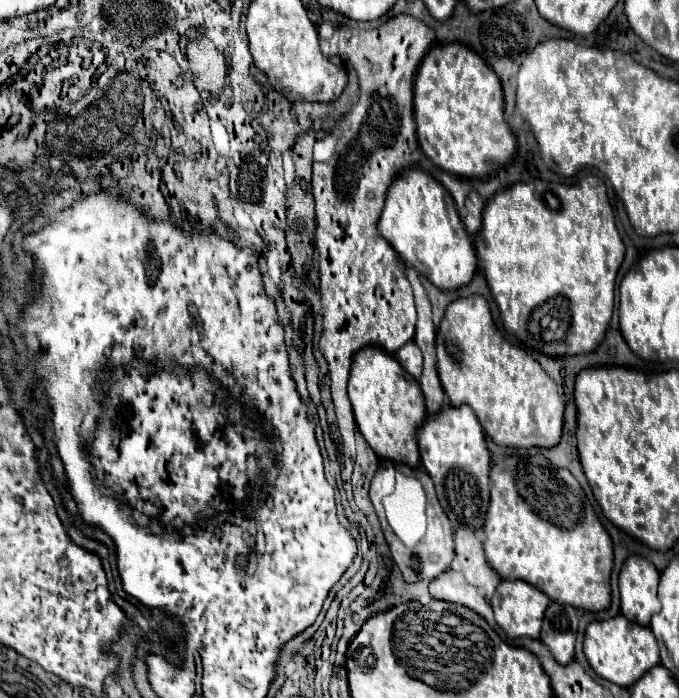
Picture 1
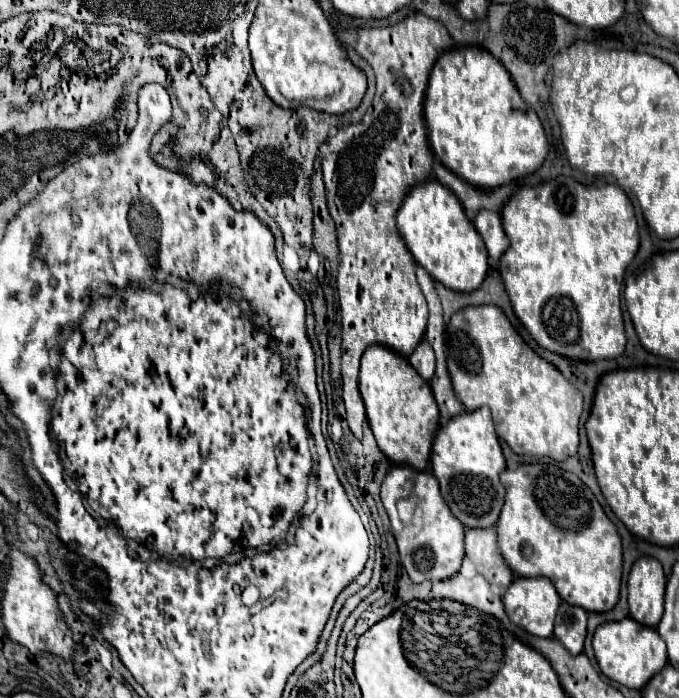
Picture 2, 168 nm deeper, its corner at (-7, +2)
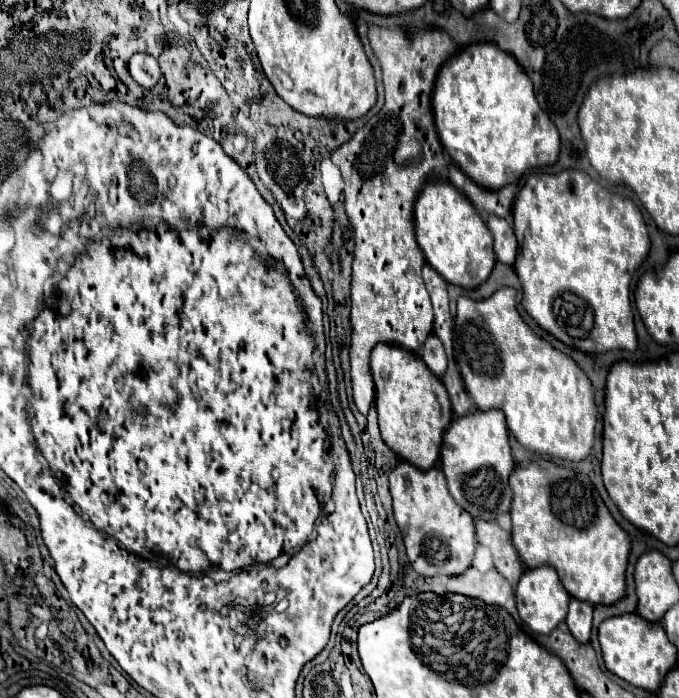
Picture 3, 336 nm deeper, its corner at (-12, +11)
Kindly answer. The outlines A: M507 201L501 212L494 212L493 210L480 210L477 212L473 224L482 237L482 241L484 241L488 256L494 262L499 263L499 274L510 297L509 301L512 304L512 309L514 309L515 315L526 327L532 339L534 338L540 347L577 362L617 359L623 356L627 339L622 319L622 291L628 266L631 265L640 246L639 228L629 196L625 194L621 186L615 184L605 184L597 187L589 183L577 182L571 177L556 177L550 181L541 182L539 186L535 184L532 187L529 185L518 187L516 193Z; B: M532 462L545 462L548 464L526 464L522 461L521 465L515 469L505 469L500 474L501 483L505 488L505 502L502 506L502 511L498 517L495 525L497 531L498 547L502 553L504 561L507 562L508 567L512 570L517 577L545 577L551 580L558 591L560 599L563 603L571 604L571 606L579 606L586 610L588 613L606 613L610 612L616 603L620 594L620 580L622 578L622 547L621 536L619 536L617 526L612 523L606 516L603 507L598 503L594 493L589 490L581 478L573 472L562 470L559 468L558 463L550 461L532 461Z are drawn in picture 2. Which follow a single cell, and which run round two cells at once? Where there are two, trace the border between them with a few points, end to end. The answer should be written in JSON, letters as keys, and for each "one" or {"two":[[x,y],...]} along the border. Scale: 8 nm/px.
{"A":{"two":[[499,212],[501,226],[508,241],[506,249],[498,259],[499,262]]},"B":"one"}

